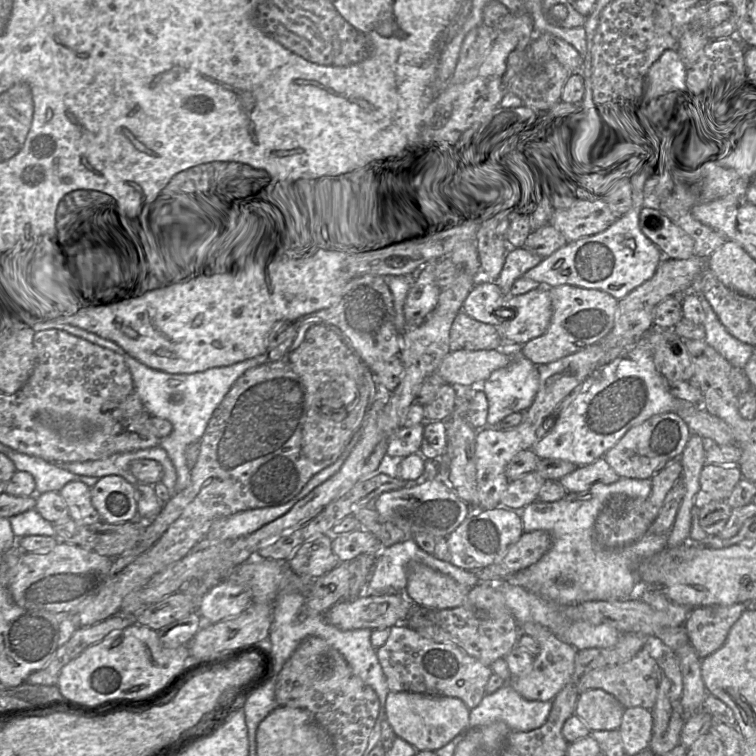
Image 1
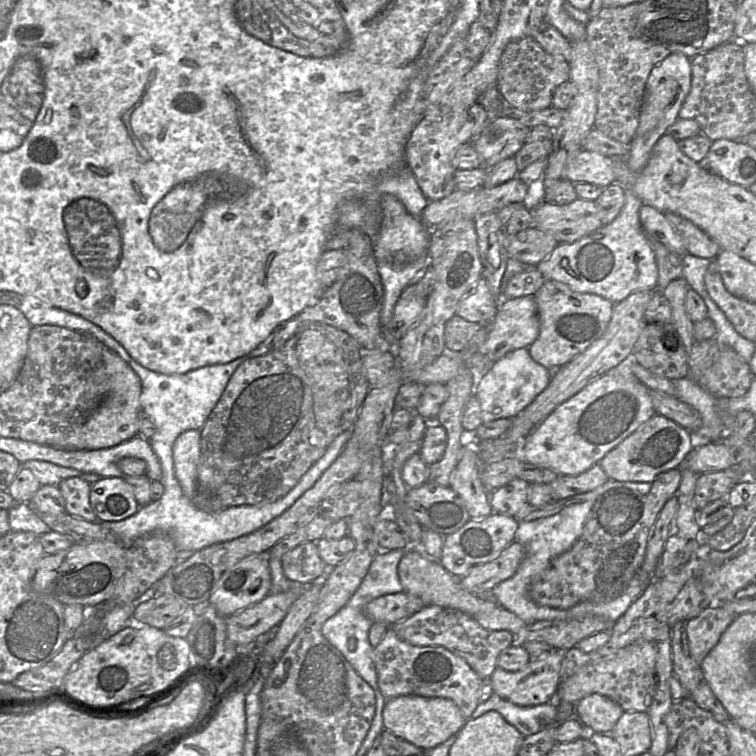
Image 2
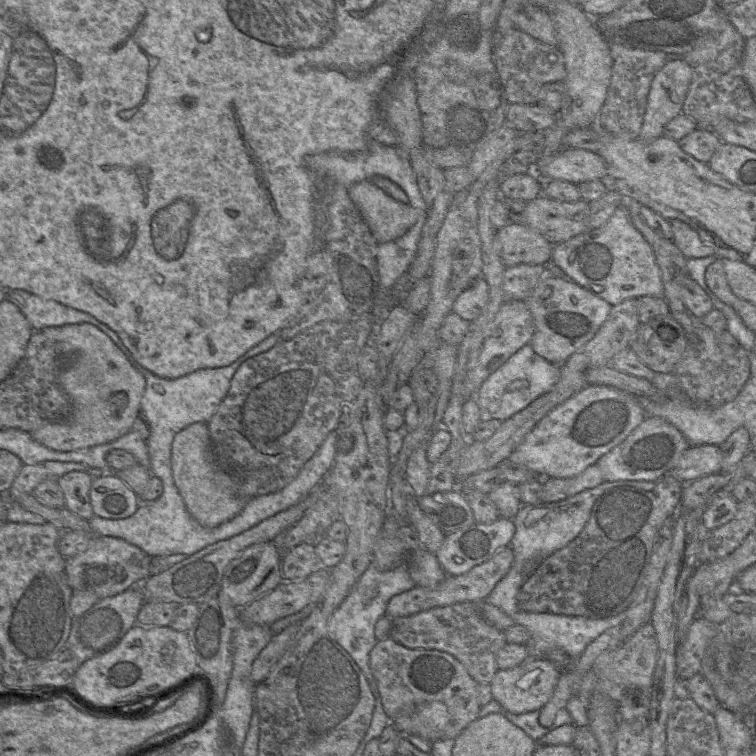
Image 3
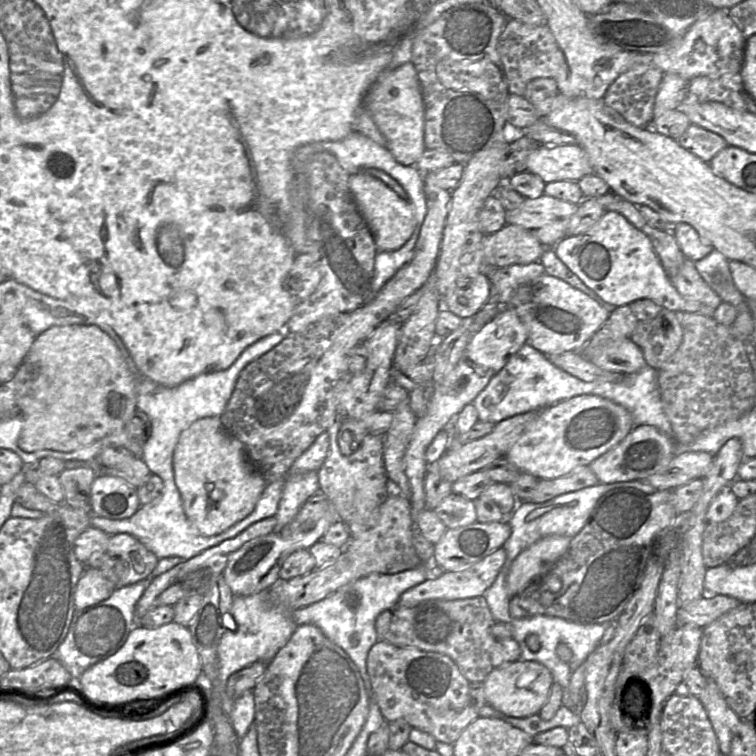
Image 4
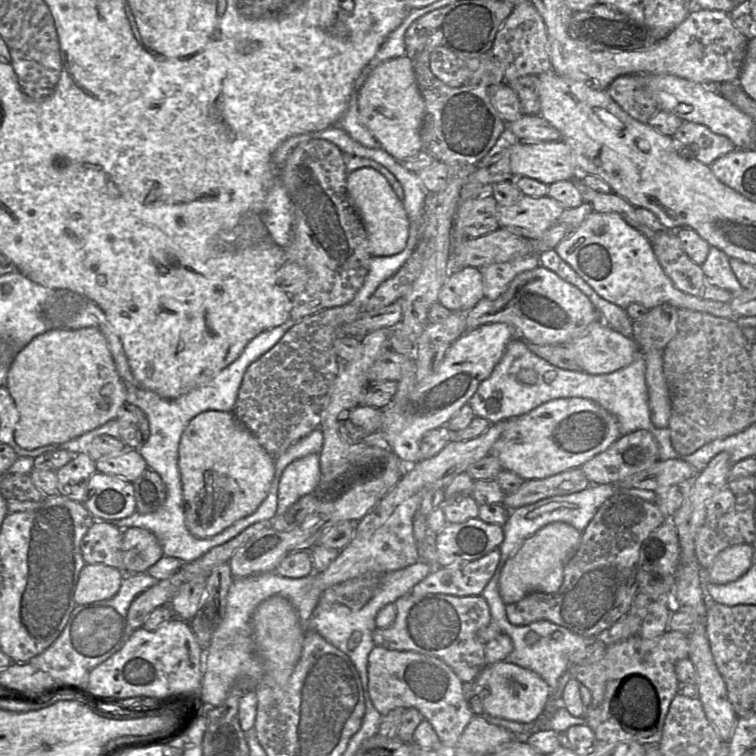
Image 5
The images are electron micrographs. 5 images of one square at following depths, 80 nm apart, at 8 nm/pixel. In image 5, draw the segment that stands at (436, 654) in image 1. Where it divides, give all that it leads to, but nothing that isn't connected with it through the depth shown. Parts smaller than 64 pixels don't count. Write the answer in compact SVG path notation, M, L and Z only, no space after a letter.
M375 646L368 657L368 689L377 711L383 716L396 708L416 708L447 746L457 745L463 730L475 716L464 697L462 684L451 667L437 657L381 646Z

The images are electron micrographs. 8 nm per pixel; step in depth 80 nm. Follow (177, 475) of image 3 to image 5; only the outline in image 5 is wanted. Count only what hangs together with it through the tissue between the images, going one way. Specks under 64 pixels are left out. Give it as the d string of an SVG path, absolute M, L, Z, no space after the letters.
M208 410L198 414L194 417L185 430L182 433L180 444L179 444L179 458L178 466L181 476L183 498L185 505L185 522L189 532L197 538L210 538L227 527L231 526L233 523L241 518L244 518L251 513L253 513L261 502L265 499L269 492L271 483L275 474L274 459L257 441L255 436L245 428L234 416L232 411L215 411Z

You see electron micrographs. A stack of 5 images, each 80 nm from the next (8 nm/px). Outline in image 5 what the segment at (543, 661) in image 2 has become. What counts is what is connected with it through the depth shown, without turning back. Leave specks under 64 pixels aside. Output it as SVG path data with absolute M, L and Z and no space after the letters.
M507 661L488 664L474 682L480 688L483 713L510 721L535 721L550 697L550 687L537 673Z

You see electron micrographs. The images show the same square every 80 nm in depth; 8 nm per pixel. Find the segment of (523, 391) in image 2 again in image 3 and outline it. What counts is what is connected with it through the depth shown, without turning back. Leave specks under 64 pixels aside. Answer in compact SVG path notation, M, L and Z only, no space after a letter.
M526 345L513 354L501 367L492 373L477 389L475 399L480 409L480 420L505 421L525 409L534 400L549 392L558 382L560 366L539 356Z

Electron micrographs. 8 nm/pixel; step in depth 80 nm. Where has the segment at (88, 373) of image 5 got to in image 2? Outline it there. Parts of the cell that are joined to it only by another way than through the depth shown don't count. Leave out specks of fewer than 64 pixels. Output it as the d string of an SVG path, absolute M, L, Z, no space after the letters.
M104 347L103 361L110 379L110 390L81 426L71 432L68 445L79 450L98 450L116 446L139 434L143 416L140 395L141 381L133 369L113 350Z

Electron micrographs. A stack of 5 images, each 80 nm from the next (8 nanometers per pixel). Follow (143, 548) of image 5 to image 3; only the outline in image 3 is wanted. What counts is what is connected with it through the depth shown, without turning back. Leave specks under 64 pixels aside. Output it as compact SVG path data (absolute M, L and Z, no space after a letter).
M93 535L84 551L66 557L65 572L73 590L89 591L103 599L143 584L150 576L151 559L142 549L123 539Z

